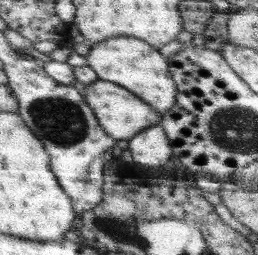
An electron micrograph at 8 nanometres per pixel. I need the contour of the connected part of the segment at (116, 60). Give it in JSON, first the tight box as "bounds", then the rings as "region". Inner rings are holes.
{"bounds":[86,36,179,115],"region":[[[116,36],[92,44],[91,51],[86,56],[101,79],[119,83],[136,95],[148,100],[162,115],[170,112],[178,102],[179,84],[172,75],[169,58],[164,57],[159,49],[148,40],[134,36]]]}

